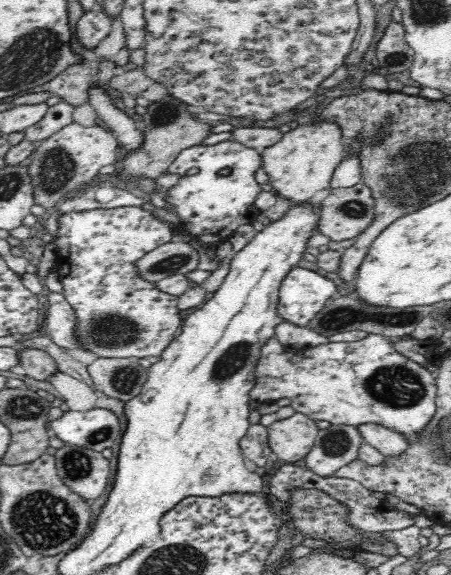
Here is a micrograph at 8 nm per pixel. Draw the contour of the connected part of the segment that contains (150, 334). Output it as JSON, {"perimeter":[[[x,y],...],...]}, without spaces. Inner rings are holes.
{"perimeter":[[[125,206],[90,211],[70,211],[58,218],[56,264],[53,266],[63,286],[65,299],[75,309],[75,338],[81,348],[111,359],[160,357],[182,328],[178,296],[163,293],[154,283],[138,276],[134,263],[156,247],[174,241],[171,225],[152,216],[147,206]]]}

